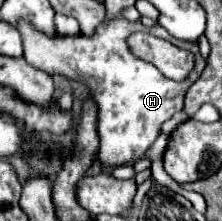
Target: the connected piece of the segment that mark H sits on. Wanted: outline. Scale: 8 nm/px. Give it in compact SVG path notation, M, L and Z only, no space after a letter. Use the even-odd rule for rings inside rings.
M115 19L107 23L99 23L93 35L75 35L75 37L63 37L63 35L45 35L41 33L31 21L19 21L17 29L23 39L23 57L29 65L43 69L49 75L67 77L73 81L79 81L87 85L91 91L91 97L97 105L97 133L101 139L99 147L99 159L107 167L127 165L137 161L145 151L151 149L155 139L161 133L161 125L173 117L175 111L183 109L183 99L191 83L195 83L203 69L205 59L199 53L199 45L193 41L181 41L169 35L165 27L155 23L153 27L145 27L141 21L127 21L127 19ZM133 31L145 31L155 37L161 37L177 47L189 49L195 55L195 69L193 73L181 81L169 81L157 73L151 65L145 61L133 57L125 45L125 37Z

